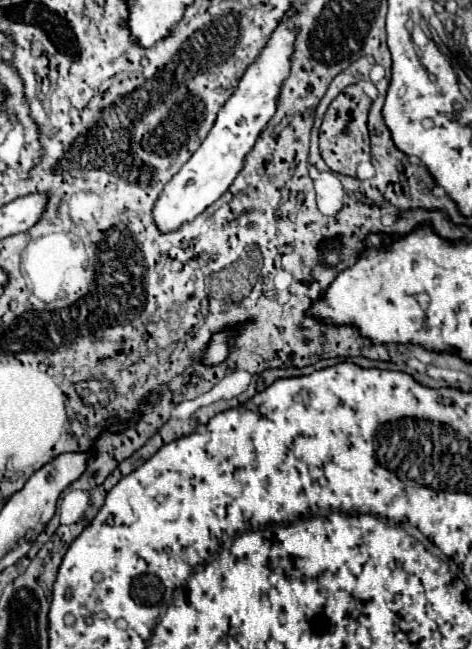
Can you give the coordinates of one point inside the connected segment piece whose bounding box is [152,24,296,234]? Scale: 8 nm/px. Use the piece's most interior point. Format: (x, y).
(206, 176)

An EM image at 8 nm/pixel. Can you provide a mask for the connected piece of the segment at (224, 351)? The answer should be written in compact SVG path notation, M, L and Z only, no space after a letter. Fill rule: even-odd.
M226 332L216 334L212 338L212 342L208 344L208 348L204 350L204 354L202 354L204 364L220 364L222 360L226 360L228 352L230 352L228 344L230 344L230 336Z

